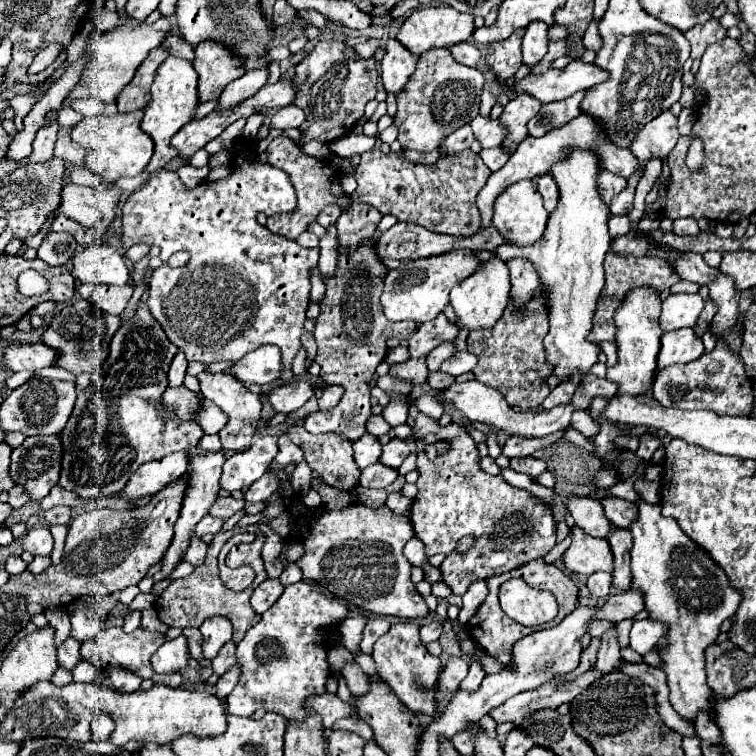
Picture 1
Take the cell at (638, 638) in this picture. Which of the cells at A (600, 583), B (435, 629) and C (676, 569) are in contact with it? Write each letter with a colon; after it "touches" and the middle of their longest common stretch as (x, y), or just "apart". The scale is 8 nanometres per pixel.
A: apart
B: apart
C: touches (661, 621)

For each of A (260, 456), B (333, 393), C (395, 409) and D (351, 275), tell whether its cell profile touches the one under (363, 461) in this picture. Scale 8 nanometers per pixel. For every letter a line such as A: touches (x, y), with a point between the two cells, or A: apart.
A: apart
B: apart
C: apart
D: touches (359, 437)

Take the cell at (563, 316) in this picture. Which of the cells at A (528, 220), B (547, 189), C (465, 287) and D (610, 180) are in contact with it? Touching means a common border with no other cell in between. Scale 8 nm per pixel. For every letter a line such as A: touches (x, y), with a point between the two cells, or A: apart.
A: touches (535, 241)
B: touches (557, 190)
C: touches (500, 258)
D: touches (598, 188)

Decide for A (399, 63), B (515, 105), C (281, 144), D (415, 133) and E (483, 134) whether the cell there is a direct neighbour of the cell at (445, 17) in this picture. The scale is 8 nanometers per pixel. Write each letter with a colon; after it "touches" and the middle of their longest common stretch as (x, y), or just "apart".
A: touches (405, 47)
B: apart
C: apart
D: touches (433, 48)
E: apart

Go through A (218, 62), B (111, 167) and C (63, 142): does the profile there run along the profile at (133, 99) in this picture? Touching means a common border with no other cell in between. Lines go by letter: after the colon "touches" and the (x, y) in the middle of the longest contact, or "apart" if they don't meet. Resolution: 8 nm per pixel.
A: apart
B: touches (130, 111)
C: apart

